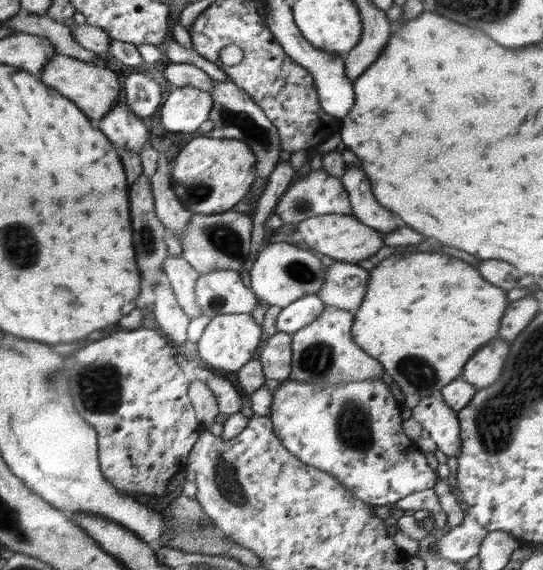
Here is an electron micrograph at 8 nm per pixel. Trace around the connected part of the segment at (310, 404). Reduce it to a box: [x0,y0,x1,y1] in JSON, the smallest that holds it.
[269,379,436,505]

